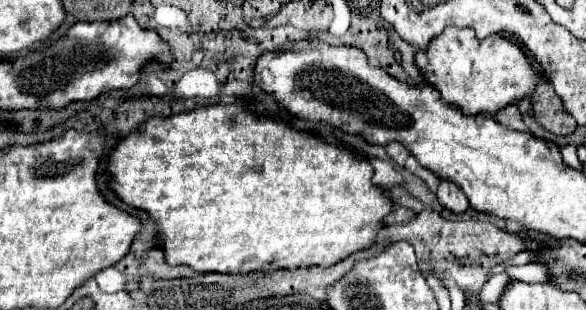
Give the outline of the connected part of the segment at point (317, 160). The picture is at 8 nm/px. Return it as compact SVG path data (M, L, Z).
M216 103L208 107L198 107L194 111L184 111L168 119L150 119L140 129L132 131L124 141L120 141L110 159L108 159L108 173L112 175L110 187L114 193L128 205L136 209L148 211L154 221L158 223L158 231L162 237L162 247L166 251L166 261L170 265L190 265L194 271L220 271L220 273L248 273L248 271L274 271L274 269L296 269L296 267L330 267L338 261L344 261L350 253L370 249L376 241L378 231L384 227L382 219L396 209L396 203L390 195L374 185L374 167L366 159L354 157L354 153L346 147L332 145L320 137L310 133L298 131L290 125L284 125L270 115L254 115L242 105L226 105Z

